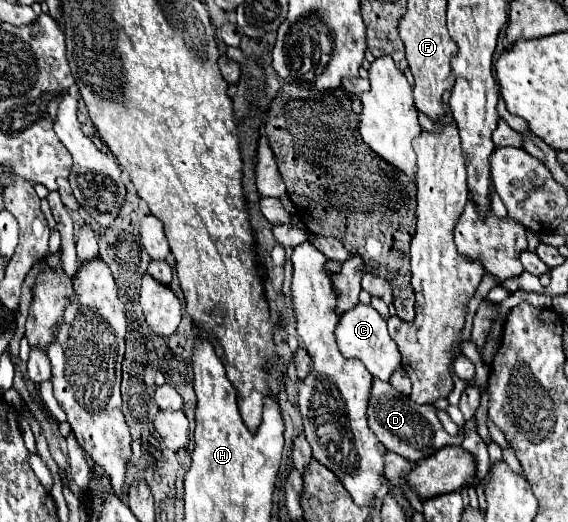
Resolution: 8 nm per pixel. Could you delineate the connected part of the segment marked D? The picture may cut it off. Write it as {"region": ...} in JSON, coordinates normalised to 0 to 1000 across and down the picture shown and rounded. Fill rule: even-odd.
{"region":[[[657,726],[646,799],[650,799],[650,818],[657,822],[664,841],[685,864],[702,868],[706,875],[713,875],[724,887],[734,887],[734,883],[755,875],[759,868],[766,868],[766,856],[808,852],[815,841],[812,833],[794,837],[783,830],[783,822],[769,799],[769,784],[762,776],[741,780],[741,776],[727,772],[717,757],[699,753],[681,730],[671,730],[671,726]]]}

